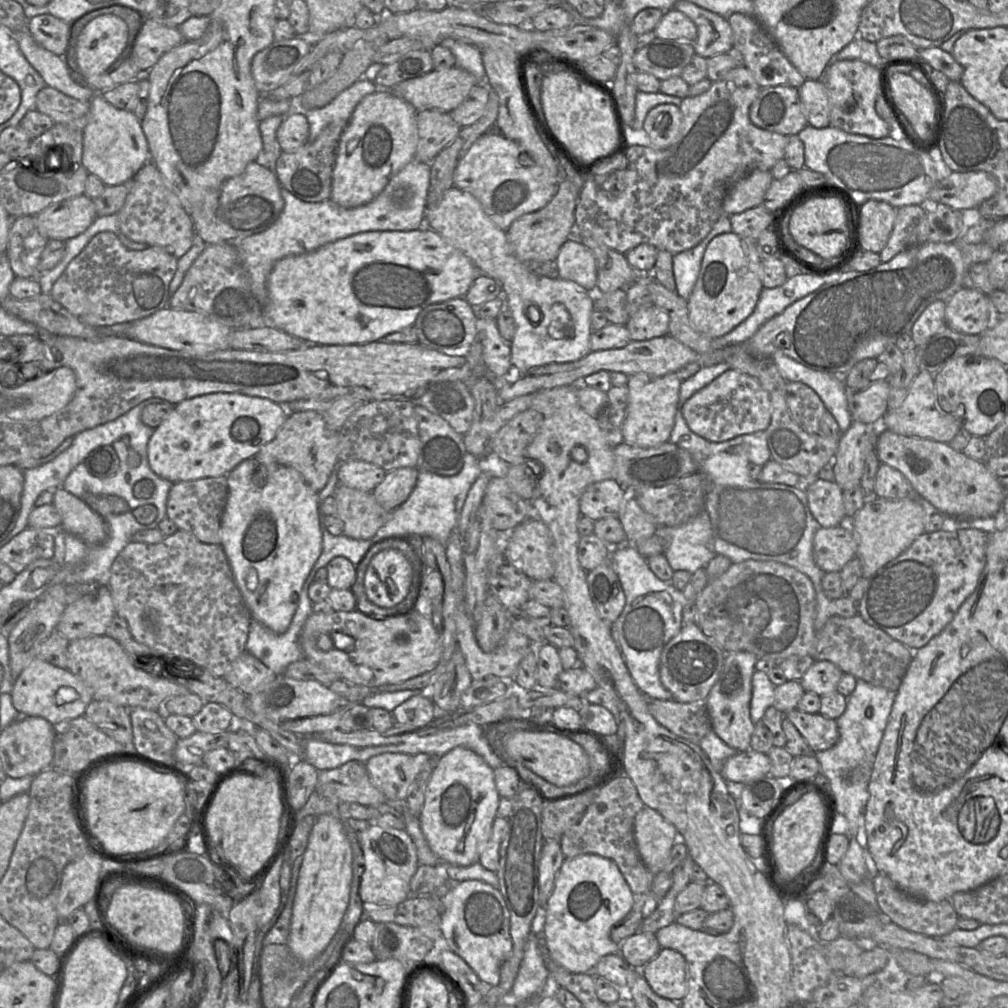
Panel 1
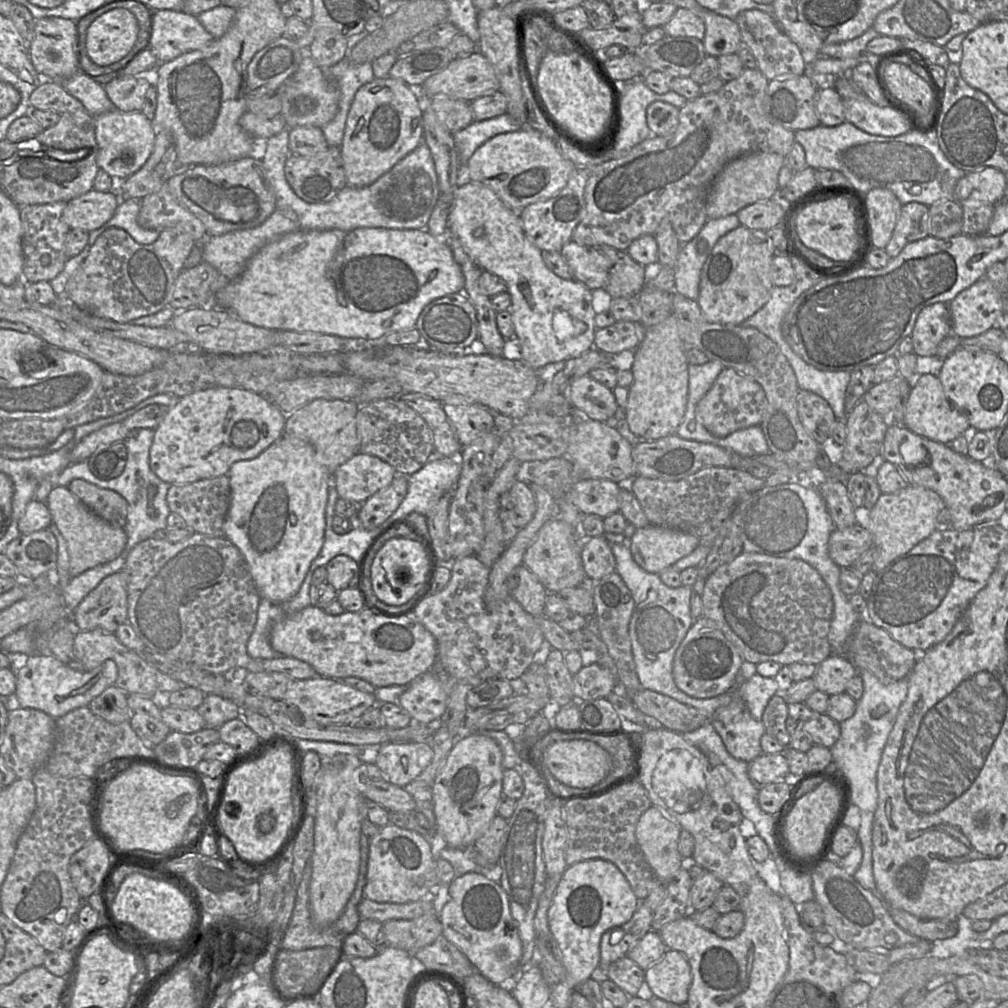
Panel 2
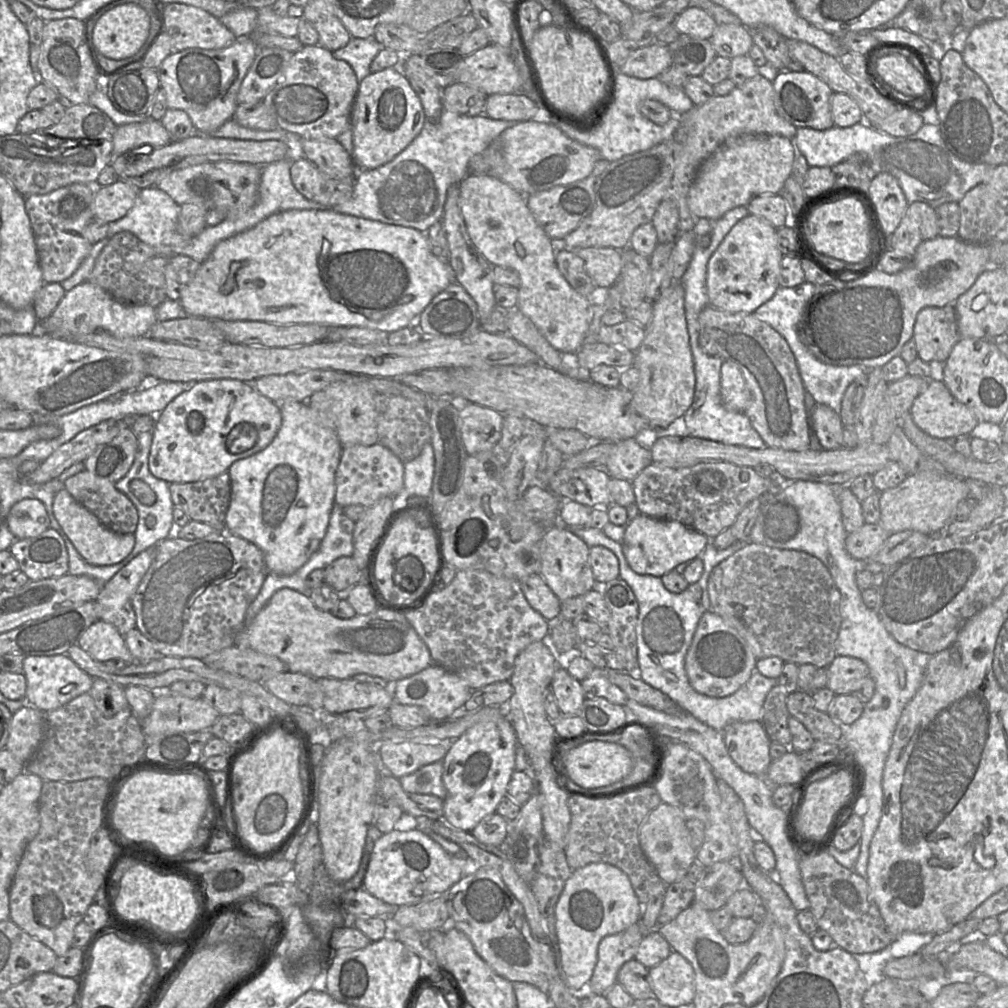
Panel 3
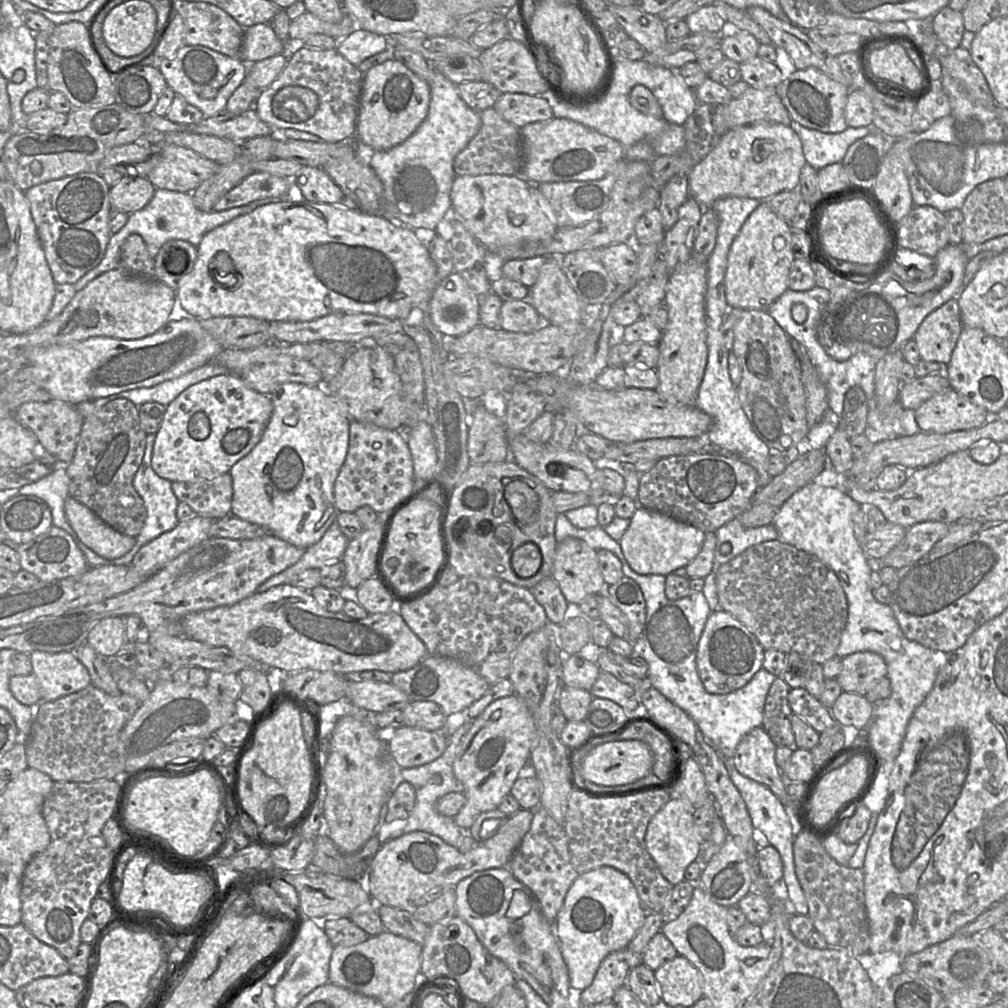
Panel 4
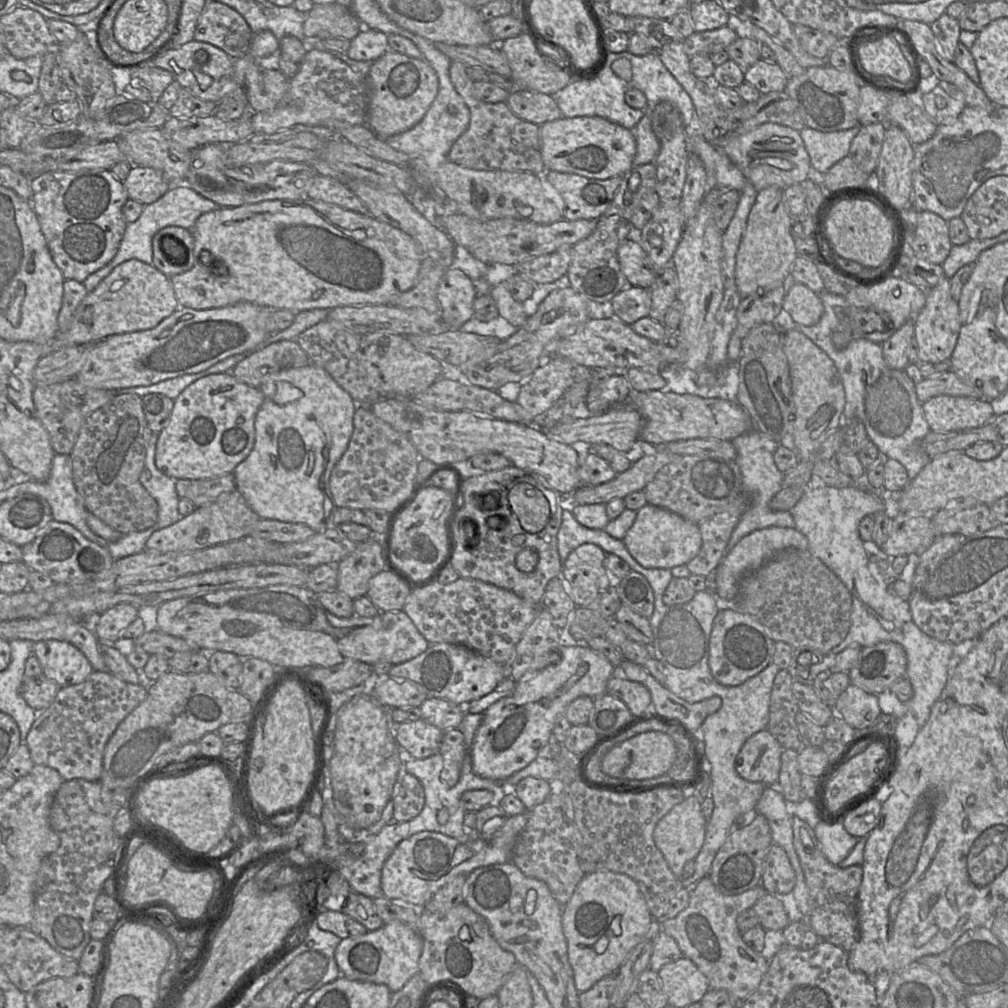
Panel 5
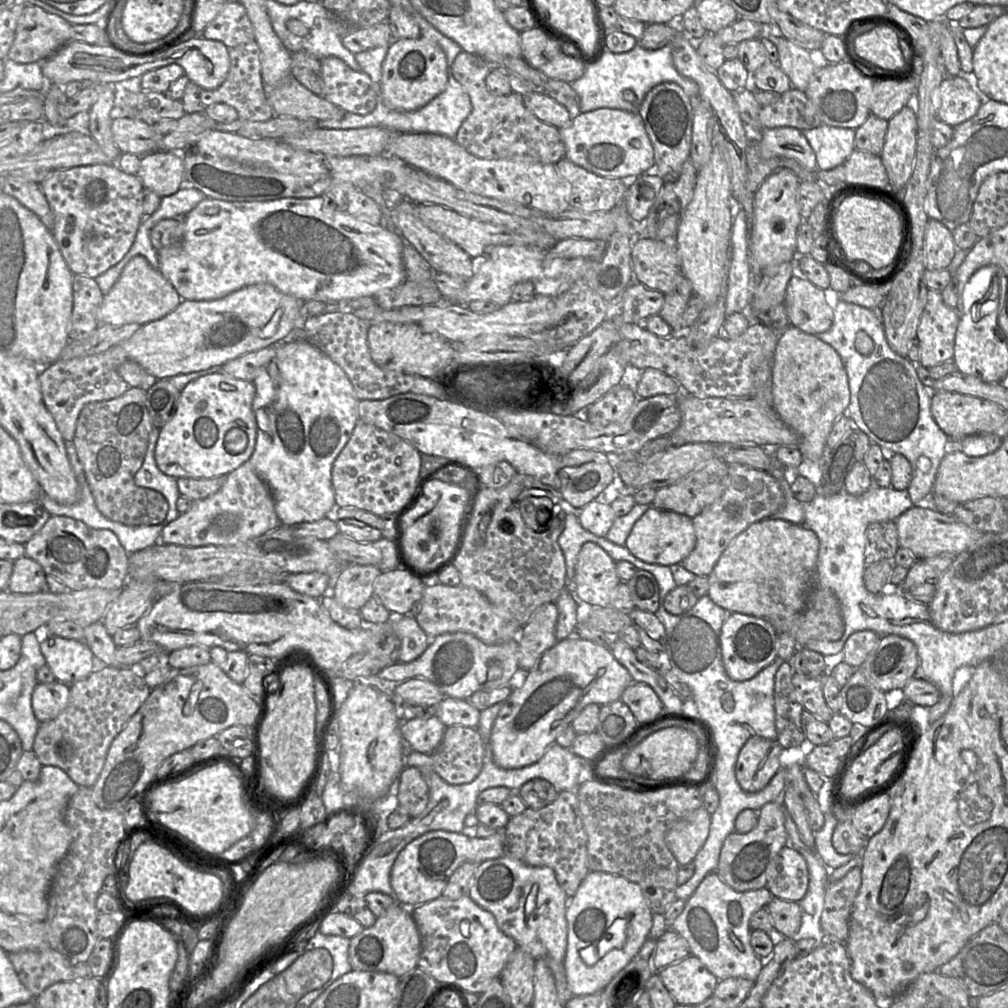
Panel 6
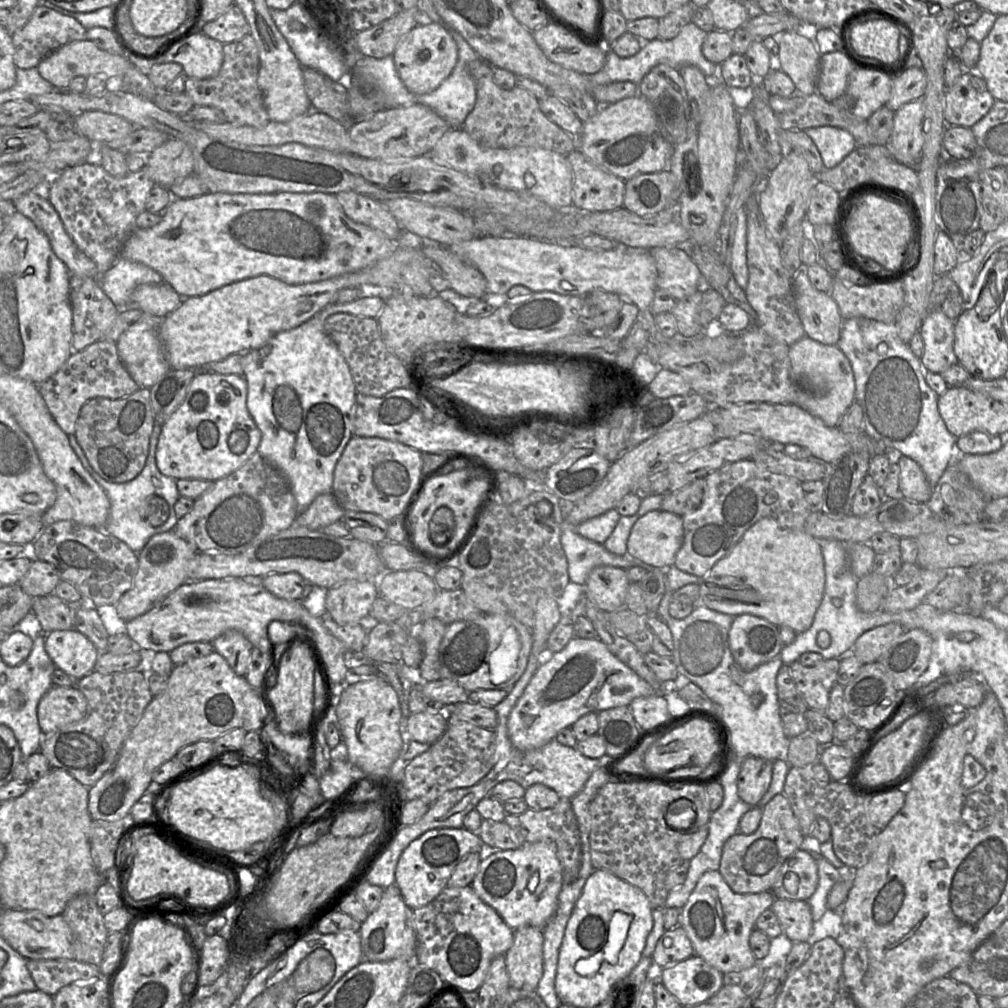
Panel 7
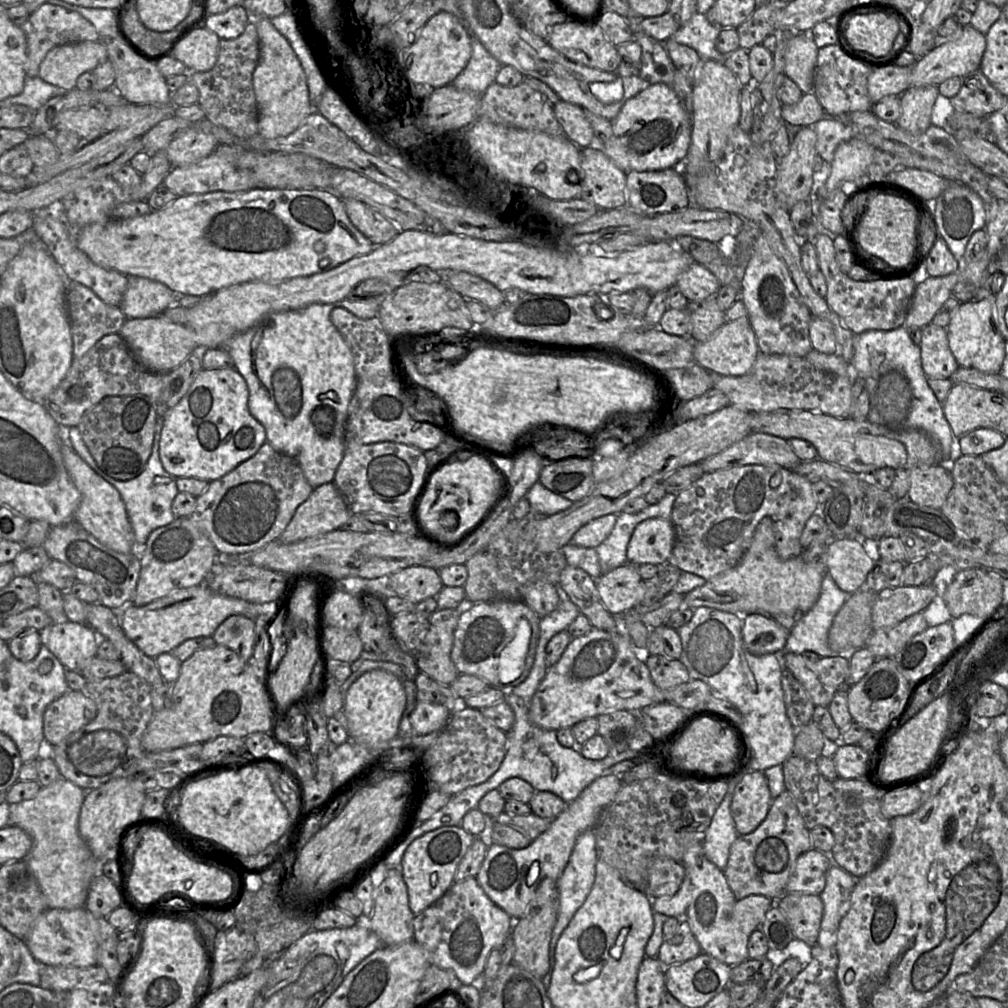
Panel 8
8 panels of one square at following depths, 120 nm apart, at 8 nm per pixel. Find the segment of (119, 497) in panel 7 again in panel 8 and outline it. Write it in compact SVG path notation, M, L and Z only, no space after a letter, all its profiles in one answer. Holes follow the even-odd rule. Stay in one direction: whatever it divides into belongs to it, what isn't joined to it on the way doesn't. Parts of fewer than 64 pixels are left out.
M158 417L155 424L155 434L153 439L153 446L151 455L147 461L146 467L143 472L132 480L118 481L107 474L105 474L96 464L95 460L91 456L88 448L86 447L78 427L64 428L64 433L67 439L70 441L75 452L86 462L86 464L106 482L111 484L119 492L126 508L128 519L130 521L136 545L139 548L143 547L152 531L157 528L166 526L172 523L176 517L171 511L171 506L174 498L178 494L175 479L163 468L159 457L159 442L161 437L161 431L164 424L164 418ZM157 476L170 477L170 482L167 484L155 484L154 478Z

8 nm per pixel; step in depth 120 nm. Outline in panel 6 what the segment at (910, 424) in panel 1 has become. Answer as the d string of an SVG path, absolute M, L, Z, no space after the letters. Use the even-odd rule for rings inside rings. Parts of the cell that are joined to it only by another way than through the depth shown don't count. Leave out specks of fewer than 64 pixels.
M932 392L930 408L949 438L974 432L994 433L1007 419L1007 413L997 404L957 392Z

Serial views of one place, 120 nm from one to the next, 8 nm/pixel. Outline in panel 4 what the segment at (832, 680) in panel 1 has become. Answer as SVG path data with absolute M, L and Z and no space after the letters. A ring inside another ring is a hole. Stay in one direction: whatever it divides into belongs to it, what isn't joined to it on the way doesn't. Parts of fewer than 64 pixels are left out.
M861 651L842 658L842 670L836 678L844 692L865 696L883 677L887 665L875 652Z

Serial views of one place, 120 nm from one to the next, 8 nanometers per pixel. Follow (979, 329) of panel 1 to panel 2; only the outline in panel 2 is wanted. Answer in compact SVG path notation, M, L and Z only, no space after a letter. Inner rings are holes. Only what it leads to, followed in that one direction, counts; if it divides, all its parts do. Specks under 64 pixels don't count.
M986 277L959 292L948 308L951 332L962 338L986 332L1004 313L1001 293Z

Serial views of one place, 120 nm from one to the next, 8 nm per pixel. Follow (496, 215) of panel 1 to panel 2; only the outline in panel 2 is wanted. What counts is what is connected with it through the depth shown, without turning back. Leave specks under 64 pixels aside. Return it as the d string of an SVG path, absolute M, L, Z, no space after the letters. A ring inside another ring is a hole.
M531 127L498 134L483 143L465 165L471 181L491 188L512 210L547 200L567 184L575 164L565 158L555 142Z

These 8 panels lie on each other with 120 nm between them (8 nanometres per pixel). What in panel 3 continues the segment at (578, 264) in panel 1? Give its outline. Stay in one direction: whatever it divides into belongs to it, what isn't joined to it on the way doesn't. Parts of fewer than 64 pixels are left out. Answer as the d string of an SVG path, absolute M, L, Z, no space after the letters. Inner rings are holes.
M587 247L572 251L584 261L585 270L596 287L611 287L618 280L622 270L621 250Z

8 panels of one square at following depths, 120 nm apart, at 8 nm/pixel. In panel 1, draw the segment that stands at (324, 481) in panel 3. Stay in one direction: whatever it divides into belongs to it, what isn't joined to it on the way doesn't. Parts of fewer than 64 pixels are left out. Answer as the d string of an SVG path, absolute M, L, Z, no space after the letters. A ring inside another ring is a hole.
M255 457L238 464L227 474L227 481L228 497L221 520L220 544L252 619L273 632L282 634L291 624L299 605L303 584L322 552L323 534L318 493L296 469L280 464L263 466Z

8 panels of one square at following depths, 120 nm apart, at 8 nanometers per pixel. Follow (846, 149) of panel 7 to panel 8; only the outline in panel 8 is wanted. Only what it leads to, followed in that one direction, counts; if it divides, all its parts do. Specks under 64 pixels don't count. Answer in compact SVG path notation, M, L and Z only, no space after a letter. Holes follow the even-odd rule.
M824 116L812 126L817 135L816 153L830 164L837 146L855 136L854 128L834 117Z

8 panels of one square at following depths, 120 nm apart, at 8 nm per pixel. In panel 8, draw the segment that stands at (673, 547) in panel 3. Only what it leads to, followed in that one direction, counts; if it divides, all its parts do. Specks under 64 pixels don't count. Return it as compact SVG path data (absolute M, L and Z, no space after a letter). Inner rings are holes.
M650 518L639 523L627 547L627 562L662 565L668 563L675 542L671 520Z

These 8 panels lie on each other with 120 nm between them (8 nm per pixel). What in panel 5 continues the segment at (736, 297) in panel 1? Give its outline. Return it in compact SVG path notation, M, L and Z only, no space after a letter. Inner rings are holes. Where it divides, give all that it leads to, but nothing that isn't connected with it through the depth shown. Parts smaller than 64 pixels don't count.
M769 187L758 191L736 254L735 280L742 298L764 294L781 286L790 276L798 257L792 226L793 217L783 203L783 189Z

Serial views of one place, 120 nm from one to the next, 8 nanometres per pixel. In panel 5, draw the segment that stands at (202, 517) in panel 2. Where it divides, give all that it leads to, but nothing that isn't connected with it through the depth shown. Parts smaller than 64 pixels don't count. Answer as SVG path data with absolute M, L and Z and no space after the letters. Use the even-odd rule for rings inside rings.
M233 473L215 479L178 479L176 491L180 498L190 500L196 508L215 501L222 494L236 489Z

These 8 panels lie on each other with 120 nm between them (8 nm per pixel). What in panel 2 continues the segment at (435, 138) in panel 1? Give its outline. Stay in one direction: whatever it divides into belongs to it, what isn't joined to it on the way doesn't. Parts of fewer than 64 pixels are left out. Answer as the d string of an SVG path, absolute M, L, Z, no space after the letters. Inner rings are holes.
M445 94L431 97L431 107L438 120L445 125L451 133L459 131L474 121L470 102L455 99Z

